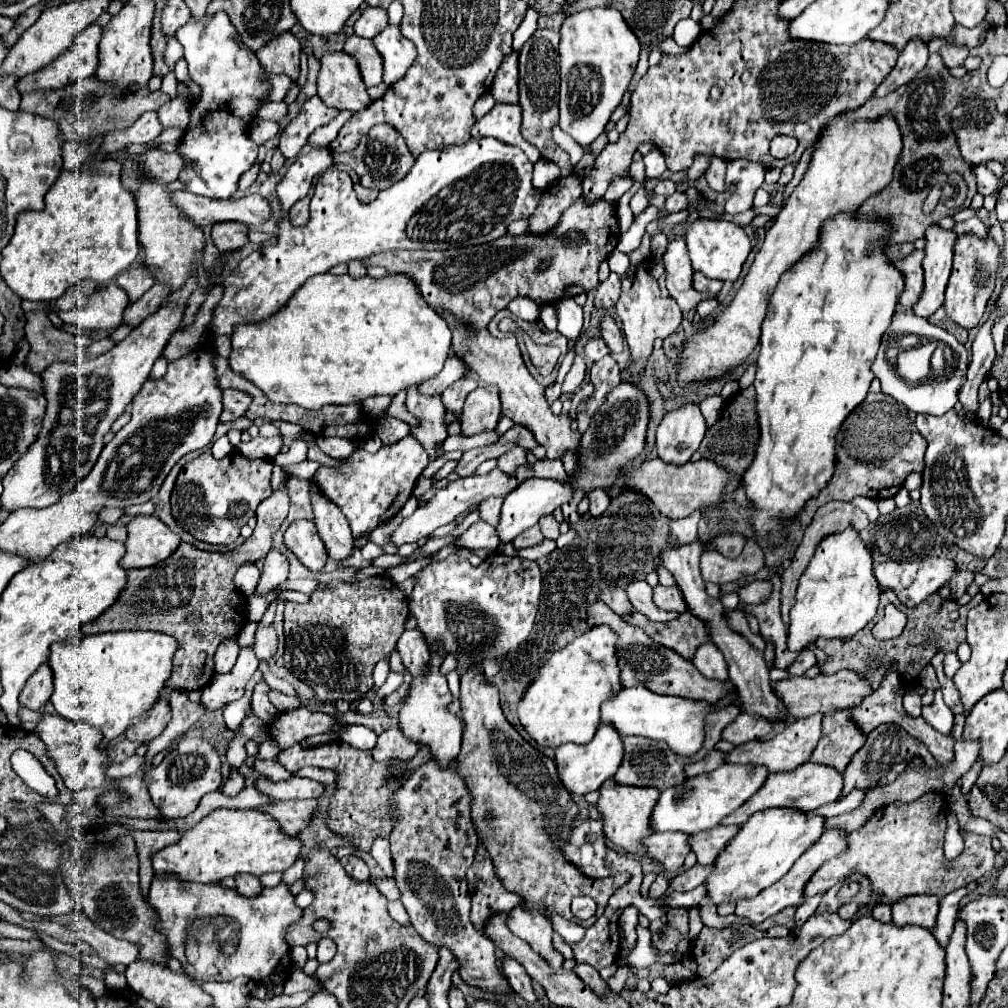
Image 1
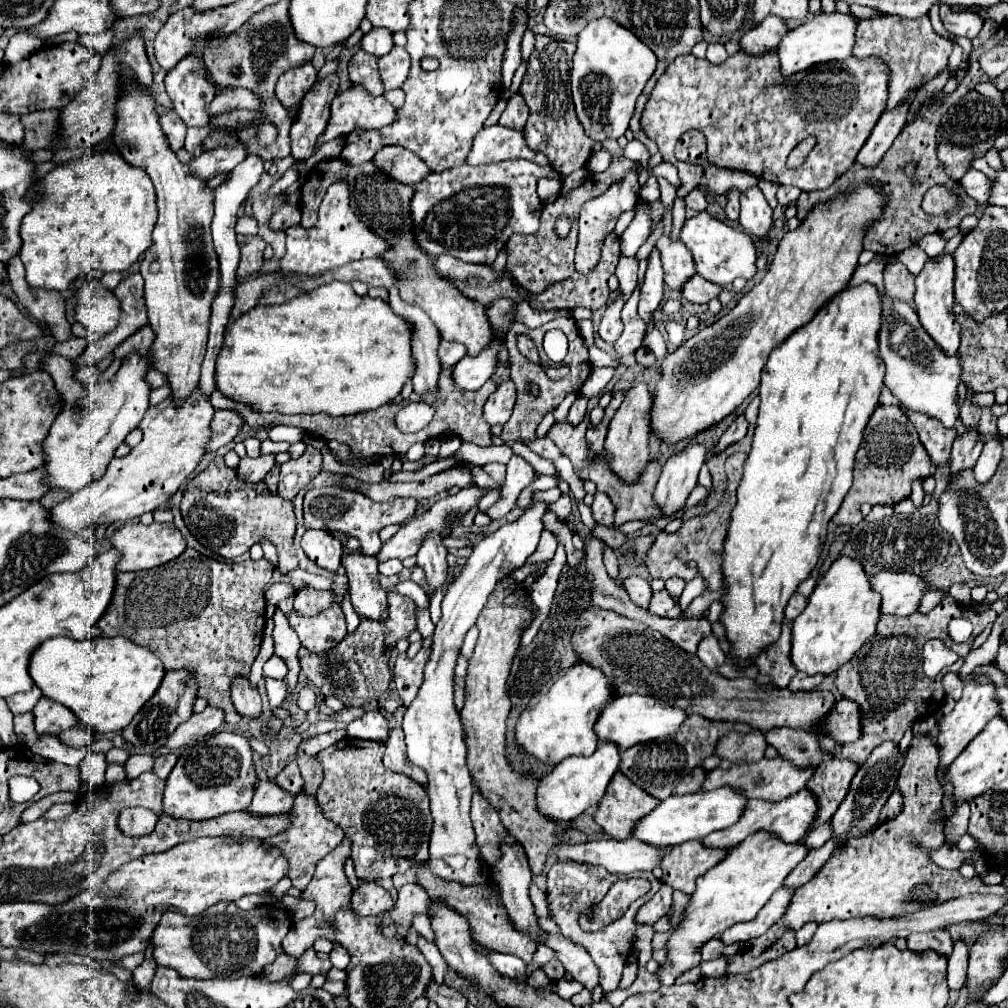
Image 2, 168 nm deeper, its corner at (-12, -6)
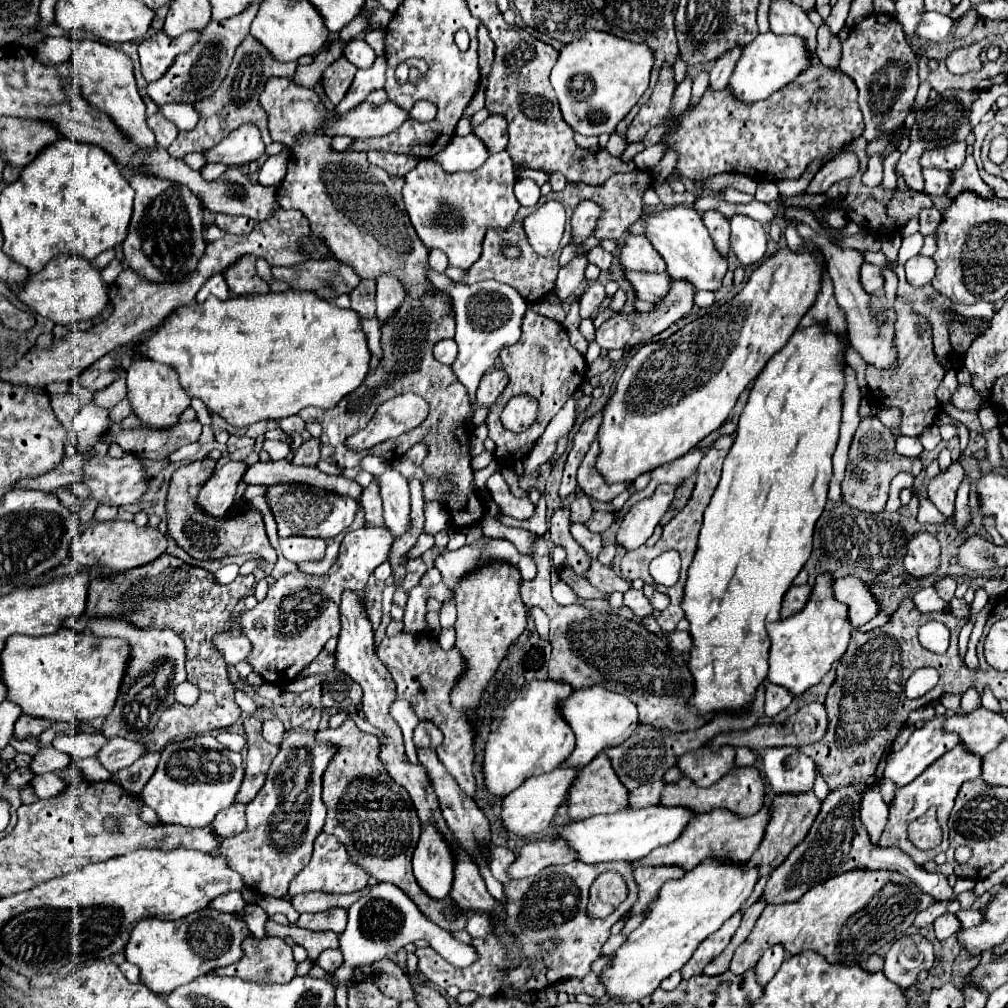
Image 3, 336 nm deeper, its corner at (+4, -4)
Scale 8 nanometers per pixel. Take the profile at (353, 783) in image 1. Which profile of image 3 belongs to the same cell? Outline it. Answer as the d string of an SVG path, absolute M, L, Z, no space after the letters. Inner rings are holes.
M344 721L344 723L342 723L342 725L338 727L338 729L324 729L324 731L316 731L316 733L314 733L314 737L316 737L316 741L320 741L320 743L326 743L326 745L328 745L328 743L332 743L332 745L336 747L336 753L332 755L332 759L330 759L330 763L328 763L326 771L324 771L324 785L322 785L322 795L324 795L324 797L322 797L322 799L324 799L326 807L328 807L328 817L326 817L326 825L324 825L324 831L326 831L326 833L332 833L332 835L336 835L336 837L338 837L338 841L340 841L340 843L342 843L344 847L346 847L346 851L348 851L348 857L350 857L350 861L352 861L352 863L356 863L356 865L360 865L360 867L364 867L364 869L366 869L366 873L368 873L370 877L374 877L374 879L376 879L376 881L380 881L380 883L382 883L382 881L388 881L388 883L394 883L394 885L398 885L398 887L400 887L400 889L402 889L402 891L404 891L404 893L406 893L406 895L408 895L408 897L410 897L410 899L412 899L412 901L414 901L414 903L418 905L418 909L420 909L420 911L422 911L422 913L424 913L424 915L426 915L426 917L428 917L430 921L434 921L436 925L440 925L442 929L446 929L446 931L450 931L450 933L452 933L452 931L464 931L464 929L466 929L466 923L468 923L468 915L464 915L462 911L458 911L458 907L456 907L456 905L454 905L454 903L452 903L450 899L432 899L430 895L426 895L426 893L422 891L422 887L420 887L420 885L416 883L414 875L412 875L412 863L410 863L410 861L412 861L412 853L414 853L414 847L416 847L416 843L418 843L418 837L420 837L420 827L422 827L422 823L420 823L420 819L418 819L418 815L416 815L416 809L414 809L414 805L412 805L412 799L410 799L410 795L408 795L408 793L406 793L406 791L404 791L404 789L402 789L402 787L400 787L400 785L398 785L396 781L392 781L392 777L390 777L390 775L388 775L388 773L384 771L384 765L382 765L382 763L378 761L378 737L376 737L376 735L372 735L372 733L364 733L364 731L360 731L360 729L358 729L358 727L354 725L354 721ZM446 907L448 907L448 909L456 907L456 915L452 915L452 919L446 919L446 915L442 913L442 911L444 911Z

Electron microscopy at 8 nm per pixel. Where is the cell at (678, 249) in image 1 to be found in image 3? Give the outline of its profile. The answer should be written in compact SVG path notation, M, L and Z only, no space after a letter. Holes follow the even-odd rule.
M630 235L624 241L620 259L622 259L624 269L630 269L630 271L644 271L644 273L664 273L666 271L666 263L662 255L642 235Z

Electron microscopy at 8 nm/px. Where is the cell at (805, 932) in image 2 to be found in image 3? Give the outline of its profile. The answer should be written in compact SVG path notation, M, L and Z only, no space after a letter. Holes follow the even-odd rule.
M782 943L772 945L772 947L760 957L760 961L758 961L758 965L756 965L756 977L760 979L760 985L766 985L766 983L778 973L778 969L780 969L784 957L786 957L786 951L784 951Z

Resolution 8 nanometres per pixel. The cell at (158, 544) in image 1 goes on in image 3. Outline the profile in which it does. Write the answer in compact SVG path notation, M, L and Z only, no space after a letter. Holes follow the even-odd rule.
M104 521L104 523L90 523L80 537L70 545L70 559L82 567L104 567L110 571L128 571L136 565L144 565L154 561L166 551L166 537L160 529L144 525L136 527L132 521Z

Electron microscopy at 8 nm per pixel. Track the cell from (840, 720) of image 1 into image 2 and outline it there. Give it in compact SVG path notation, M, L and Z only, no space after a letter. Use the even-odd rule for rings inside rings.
M824 755L824 763L814 771L814 777L810 777L806 783L806 787L812 791L812 795L818 801L818 813L810 829L816 829L820 821L830 821L838 805L844 801L848 785L856 771L858 765L852 761L844 761L840 755L836 757Z

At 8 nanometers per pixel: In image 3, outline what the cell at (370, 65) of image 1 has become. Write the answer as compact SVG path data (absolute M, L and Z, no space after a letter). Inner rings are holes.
M344 55L340 59L336 59L322 75L322 85L324 85L324 91L328 95L328 99L338 105L344 95L348 93L350 85L352 85L352 79L354 79L354 73L356 73L356 65L352 65Z

